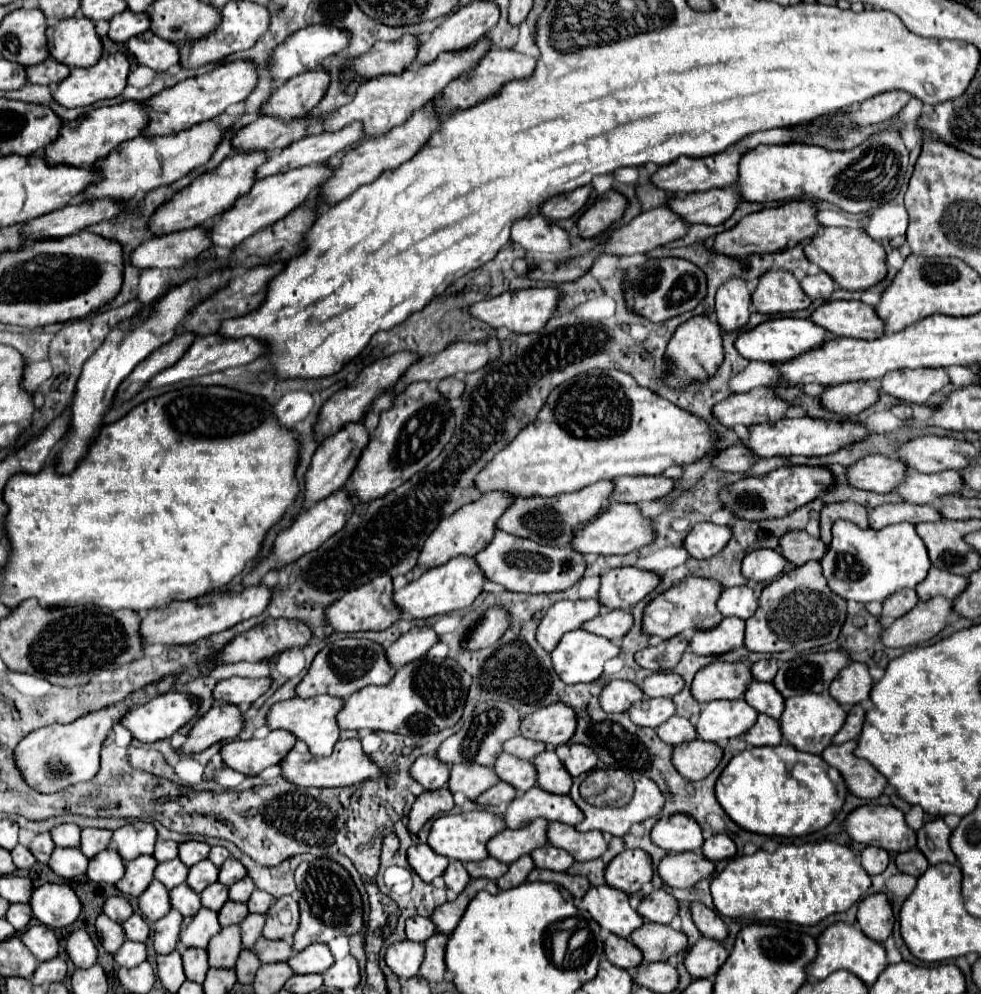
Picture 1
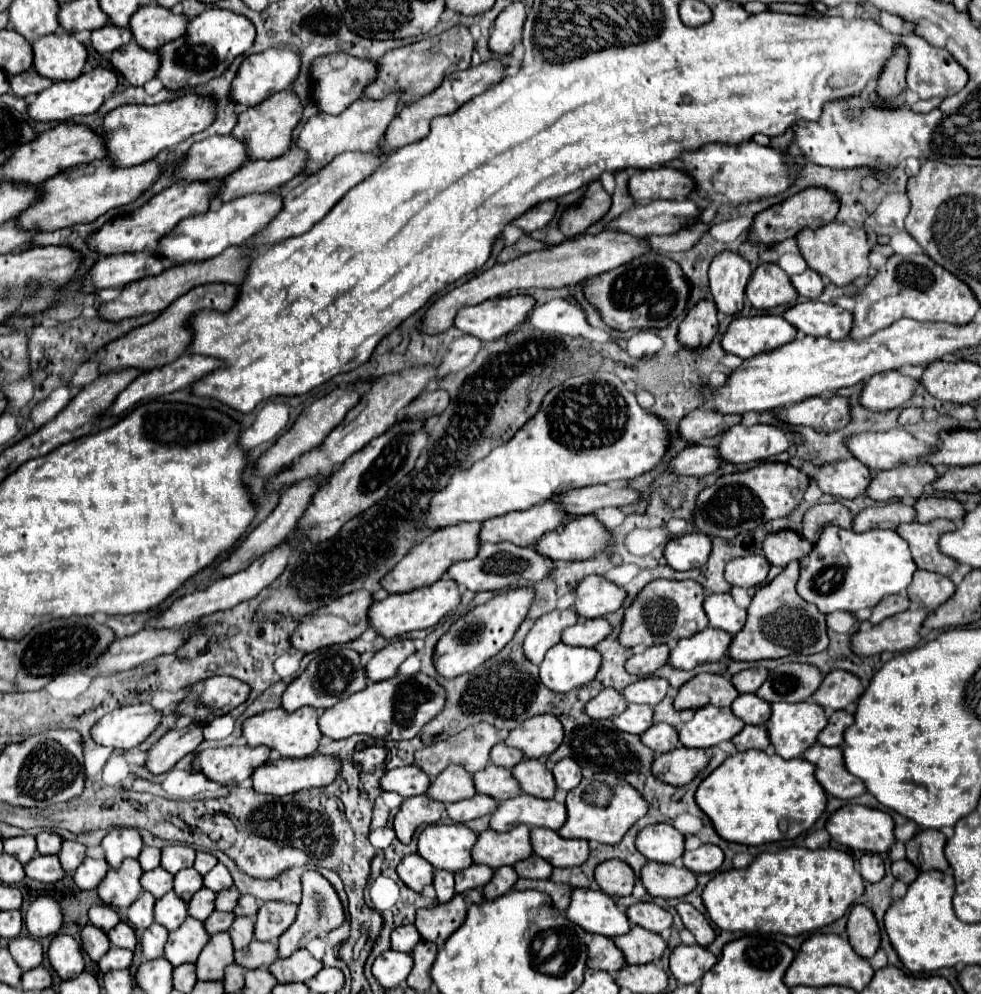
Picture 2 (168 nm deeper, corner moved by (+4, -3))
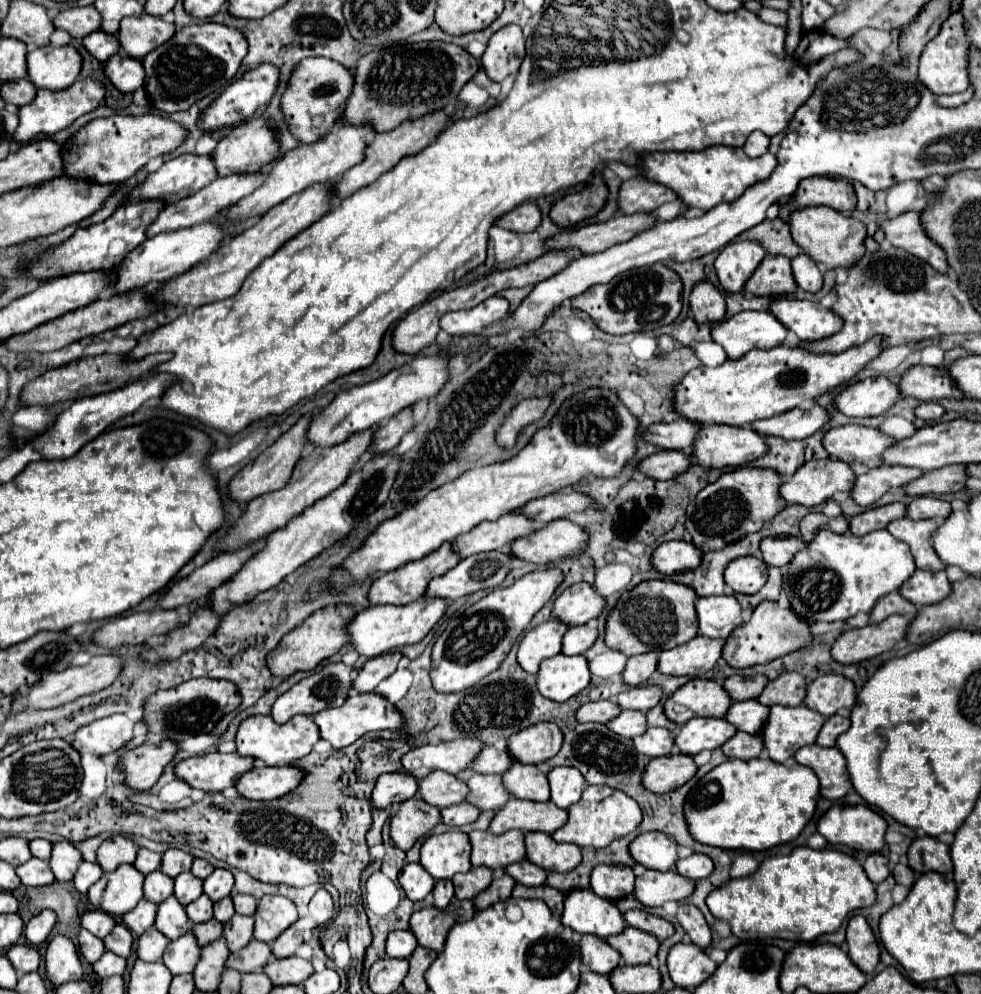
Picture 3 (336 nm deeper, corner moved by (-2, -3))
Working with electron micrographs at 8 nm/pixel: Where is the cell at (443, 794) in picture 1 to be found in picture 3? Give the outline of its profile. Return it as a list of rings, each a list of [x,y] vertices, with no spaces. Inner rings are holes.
[[[421,798],[405,800],[391,818],[391,838],[397,848],[409,850],[417,838],[425,836],[441,822],[441,810]]]

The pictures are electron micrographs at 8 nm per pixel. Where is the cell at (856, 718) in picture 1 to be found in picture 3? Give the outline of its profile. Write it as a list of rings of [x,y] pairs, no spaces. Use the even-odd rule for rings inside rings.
[[[839,714],[829,716],[829,718],[825,720],[819,736],[817,736],[817,744],[819,744],[819,746],[835,746],[839,734],[843,734],[845,730],[849,730],[849,726],[851,726],[849,718],[839,716]]]

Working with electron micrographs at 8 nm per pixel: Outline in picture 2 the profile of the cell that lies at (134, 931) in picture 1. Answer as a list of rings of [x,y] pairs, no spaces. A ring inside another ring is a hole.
[[[119,922],[113,930],[107,932],[107,936],[109,936],[111,946],[117,946],[117,948],[135,950],[135,946],[137,946],[135,932],[133,932],[133,928],[131,928],[127,922]]]

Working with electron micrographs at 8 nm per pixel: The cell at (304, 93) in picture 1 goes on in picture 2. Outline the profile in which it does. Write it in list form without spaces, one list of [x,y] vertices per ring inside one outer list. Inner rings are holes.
[[[283,90],[281,94],[273,94],[273,98],[261,102],[261,106],[251,106],[245,112],[241,112],[231,134],[245,142],[245,152],[249,160],[279,158],[291,148],[291,132],[301,120],[301,112],[303,112],[301,102],[295,100],[289,90]]]

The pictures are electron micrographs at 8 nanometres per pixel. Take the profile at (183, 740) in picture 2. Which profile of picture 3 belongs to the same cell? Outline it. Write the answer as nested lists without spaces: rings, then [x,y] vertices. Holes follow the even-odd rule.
[[[161,740],[155,744],[143,744],[123,754],[121,768],[125,770],[125,782],[135,790],[149,790],[165,766],[179,752],[177,744],[171,740]]]

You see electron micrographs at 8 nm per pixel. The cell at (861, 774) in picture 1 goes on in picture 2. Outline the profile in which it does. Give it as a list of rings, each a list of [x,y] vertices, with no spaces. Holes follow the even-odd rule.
[[[813,744],[805,750],[803,758],[815,764],[815,778],[829,796],[851,800],[865,792],[863,782],[845,770],[841,748],[825,748],[821,744]]]

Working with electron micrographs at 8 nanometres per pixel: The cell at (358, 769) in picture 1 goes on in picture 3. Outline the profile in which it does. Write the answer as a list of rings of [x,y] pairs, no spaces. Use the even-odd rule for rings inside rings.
[[[255,766],[237,782],[241,796],[249,800],[275,800],[295,790],[303,780],[297,766]]]

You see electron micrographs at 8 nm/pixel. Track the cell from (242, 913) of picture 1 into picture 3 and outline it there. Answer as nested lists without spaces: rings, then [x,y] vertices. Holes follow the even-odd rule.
[[[207,920],[203,924],[195,924],[191,930],[197,936],[197,942],[201,946],[207,946],[209,942],[217,940],[223,934],[223,924],[221,922],[215,922],[215,920]]]

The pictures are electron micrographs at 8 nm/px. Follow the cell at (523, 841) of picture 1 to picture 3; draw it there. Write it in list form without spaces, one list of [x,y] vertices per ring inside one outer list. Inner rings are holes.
[[[475,830],[469,834],[471,840],[471,864],[473,866],[485,866],[485,862],[493,862],[491,870],[507,868],[513,862],[521,862],[525,858],[525,834],[519,830],[505,832],[501,836],[495,836],[491,832]]]

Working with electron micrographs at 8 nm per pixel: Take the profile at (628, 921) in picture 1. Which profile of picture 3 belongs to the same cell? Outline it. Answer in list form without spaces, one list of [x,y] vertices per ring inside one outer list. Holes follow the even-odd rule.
[[[591,888],[573,890],[567,894],[561,922],[565,926],[571,926],[579,934],[597,934],[597,932],[621,934],[627,926],[617,906],[611,900],[595,896]]]

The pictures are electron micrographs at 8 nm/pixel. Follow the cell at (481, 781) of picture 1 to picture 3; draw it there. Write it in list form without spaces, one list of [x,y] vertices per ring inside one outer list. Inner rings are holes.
[[[435,770],[419,782],[419,794],[431,806],[447,808],[467,798],[467,782],[443,770]]]

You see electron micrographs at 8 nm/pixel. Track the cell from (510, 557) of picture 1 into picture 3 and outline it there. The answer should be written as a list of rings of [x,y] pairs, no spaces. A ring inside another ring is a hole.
[[[483,552],[461,560],[447,574],[437,576],[429,582],[425,596],[457,600],[477,590],[497,588],[505,576],[513,570],[517,558],[511,552]]]

